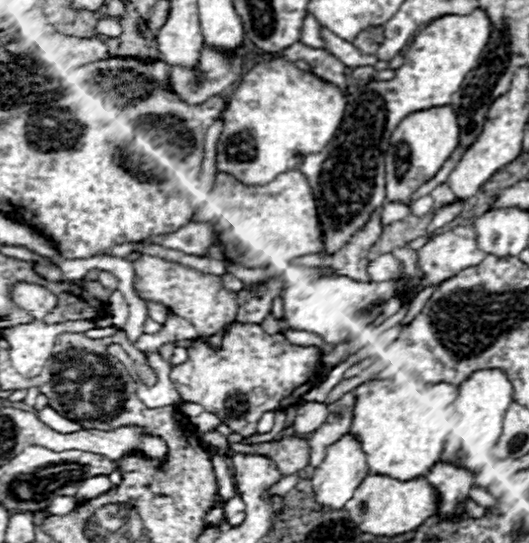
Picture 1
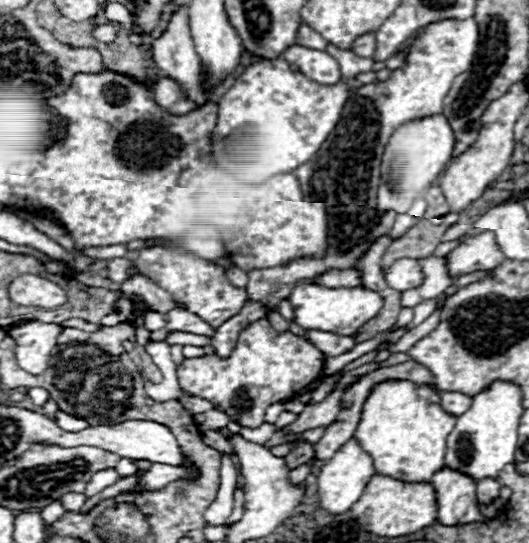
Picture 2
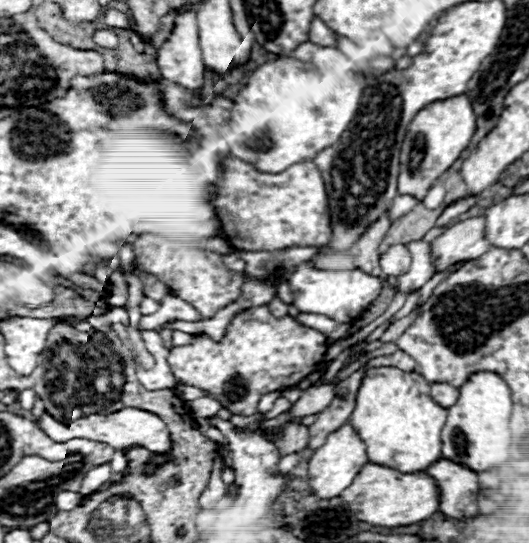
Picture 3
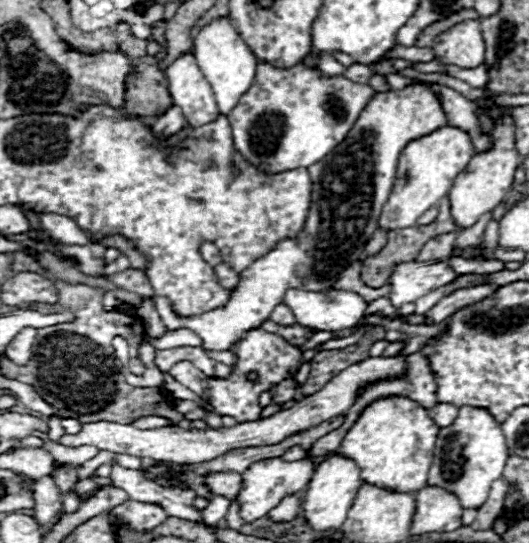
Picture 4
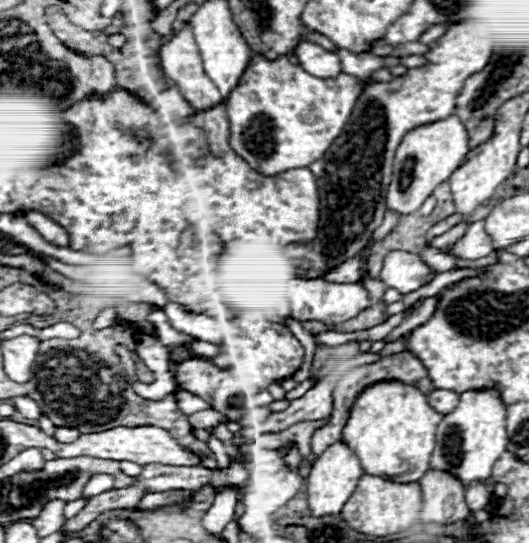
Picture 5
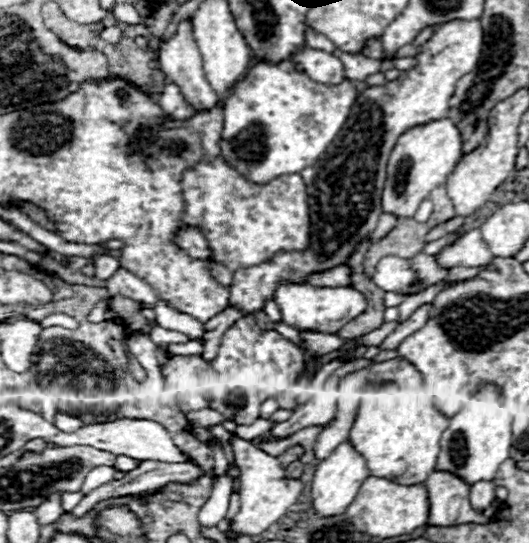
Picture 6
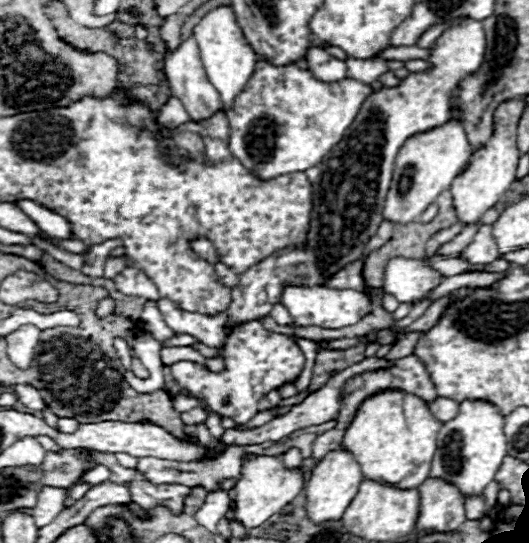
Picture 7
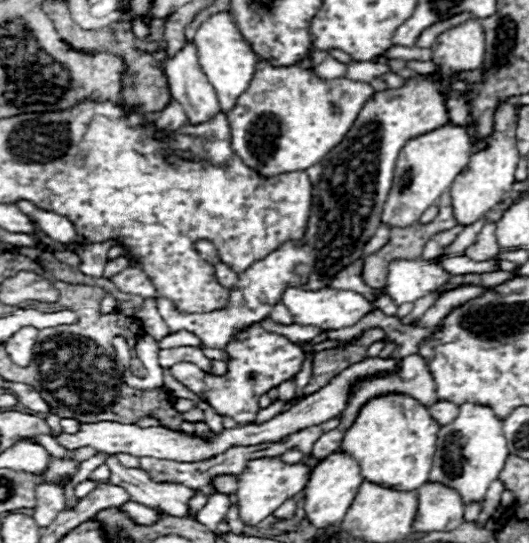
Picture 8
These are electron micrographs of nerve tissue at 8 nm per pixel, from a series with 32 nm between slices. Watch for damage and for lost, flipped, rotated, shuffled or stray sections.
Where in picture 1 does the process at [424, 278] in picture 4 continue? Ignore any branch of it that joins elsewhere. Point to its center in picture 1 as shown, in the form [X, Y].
[387, 268]

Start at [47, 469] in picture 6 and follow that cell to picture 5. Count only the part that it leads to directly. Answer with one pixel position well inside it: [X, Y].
[10, 500]

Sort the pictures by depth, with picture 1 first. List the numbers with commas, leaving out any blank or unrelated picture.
1, 3, 2, 6, 5, 7, 8, 4

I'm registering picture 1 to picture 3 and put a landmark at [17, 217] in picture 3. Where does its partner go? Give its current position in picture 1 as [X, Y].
[28, 210]

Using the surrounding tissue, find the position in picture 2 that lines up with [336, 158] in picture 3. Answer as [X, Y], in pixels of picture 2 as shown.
[316, 170]

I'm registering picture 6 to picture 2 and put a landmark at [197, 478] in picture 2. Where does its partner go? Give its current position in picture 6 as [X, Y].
[191, 477]

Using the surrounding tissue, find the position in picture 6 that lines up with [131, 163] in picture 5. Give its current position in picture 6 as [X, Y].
[121, 155]

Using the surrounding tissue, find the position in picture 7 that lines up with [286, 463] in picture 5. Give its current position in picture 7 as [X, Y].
[284, 468]

